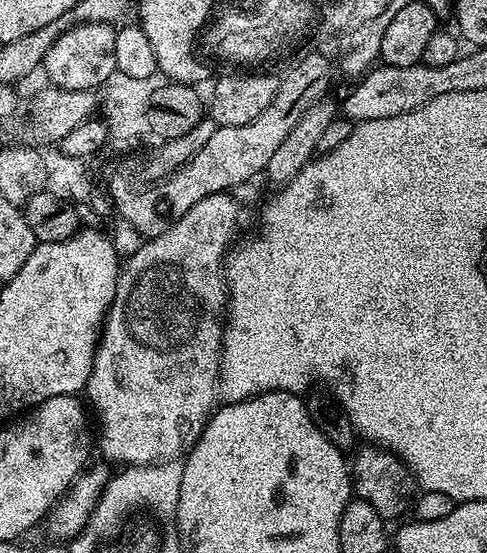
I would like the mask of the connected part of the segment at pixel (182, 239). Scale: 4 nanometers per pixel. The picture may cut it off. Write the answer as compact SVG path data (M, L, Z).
M219 192L218 194L214 194L213 196L207 196L206 198L202 198L202 202L198 202L195 206L190 209L185 216L182 218L178 218L177 220L173 220L172 225L168 227L168 229L163 232L160 236L154 236L143 241L144 245L141 246L140 249L137 250L136 253L133 254L129 260L125 259L123 261L120 277L118 278L118 282L116 283L116 293L114 294L114 298L112 299L112 305L108 307L108 317L104 319L104 326L102 329L102 335L100 337L99 345L96 349L96 357L94 358L94 362L92 363L92 373L90 374L90 378L88 379L88 387L86 389L86 400L90 405L91 411L94 413L96 411L96 416L100 419L100 432L98 428L98 448L104 451L104 456L108 460L113 460L114 463L118 464L116 466L129 466L129 465L146 465L146 464L157 464L160 461L168 461L175 460L181 454L187 453L188 449L192 447L193 444L196 443L196 439L200 437L202 434L202 430L204 427L208 425L208 417L212 415L214 409L218 404L218 389L220 387L220 348L224 344L224 321L226 319L226 305L228 302L228 289L226 287L226 281L221 275L222 265L230 251L233 247L234 241L241 235L240 232L240 208L236 205L235 195L229 194L227 192Z

